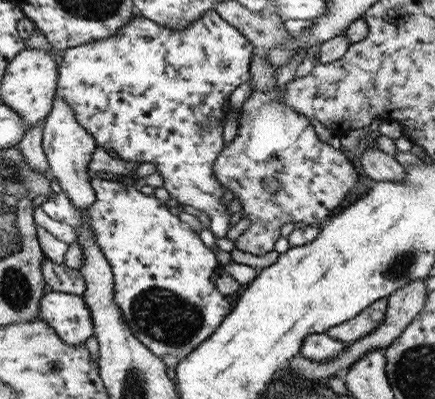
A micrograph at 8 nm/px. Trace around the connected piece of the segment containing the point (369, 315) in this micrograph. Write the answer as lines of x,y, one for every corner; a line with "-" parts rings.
379,298
369,307
365,308
360,315
354,319
333,326
326,331
331,339
343,341
349,346
355,343
355,340
361,339
365,335
371,334
379,324
383,322
387,311
387,298

